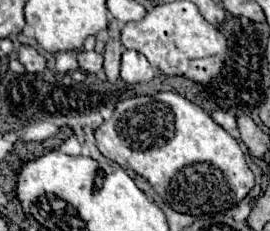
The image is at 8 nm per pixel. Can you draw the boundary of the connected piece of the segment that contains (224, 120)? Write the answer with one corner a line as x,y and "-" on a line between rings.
216,110
216,112
212,112
212,118
214,118
224,130
228,130
228,132
236,128
236,116
228,114
226,110

